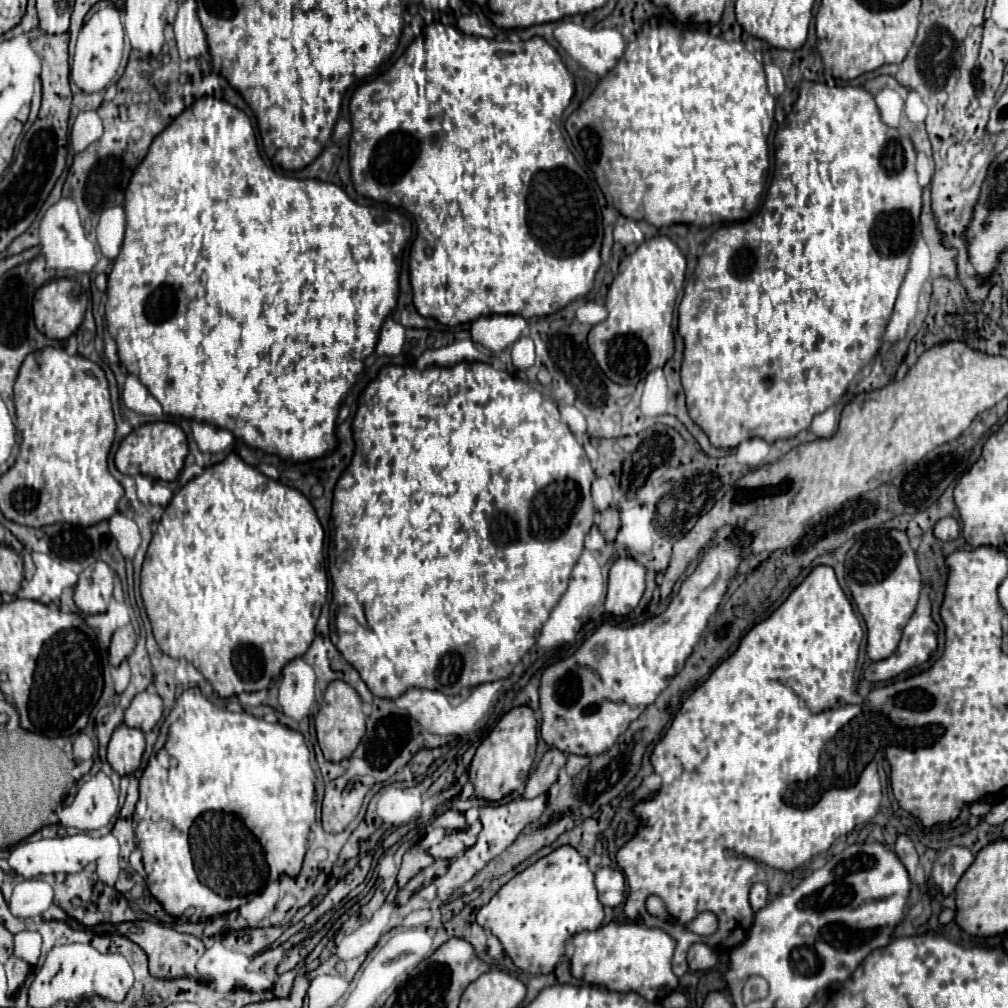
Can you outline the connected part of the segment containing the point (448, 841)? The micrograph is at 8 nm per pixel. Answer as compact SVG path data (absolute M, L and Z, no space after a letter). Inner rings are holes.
M447 834L437 846L433 846L429 852L435 856L435 858L453 858L457 852L465 850L463 842L457 838L457 834Z

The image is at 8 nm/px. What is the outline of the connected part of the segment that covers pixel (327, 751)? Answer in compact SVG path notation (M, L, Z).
M335 680L327 686L323 694L321 708L315 716L315 730L317 730L317 740L323 750L323 756L331 762L341 762L343 758L349 758L353 750L357 748L359 740L365 734L365 714L361 710L363 702L357 696L357 692L343 680Z

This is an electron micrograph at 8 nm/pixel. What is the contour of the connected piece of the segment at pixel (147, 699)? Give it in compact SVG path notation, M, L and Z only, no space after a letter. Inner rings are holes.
M139 692L125 710L125 724L149 732L163 714L163 700L157 694Z

